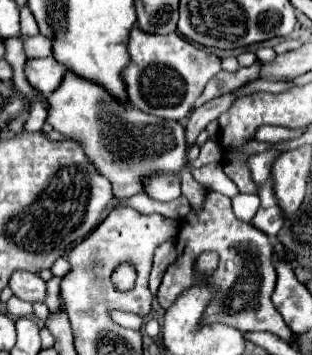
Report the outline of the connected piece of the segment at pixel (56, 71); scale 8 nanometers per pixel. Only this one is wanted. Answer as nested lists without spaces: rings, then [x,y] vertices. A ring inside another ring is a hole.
[[[37,58],[37,60],[25,62],[27,82],[35,90],[43,92],[45,96],[51,94],[59,86],[63,74],[65,74],[65,66],[61,66],[55,58]]]

